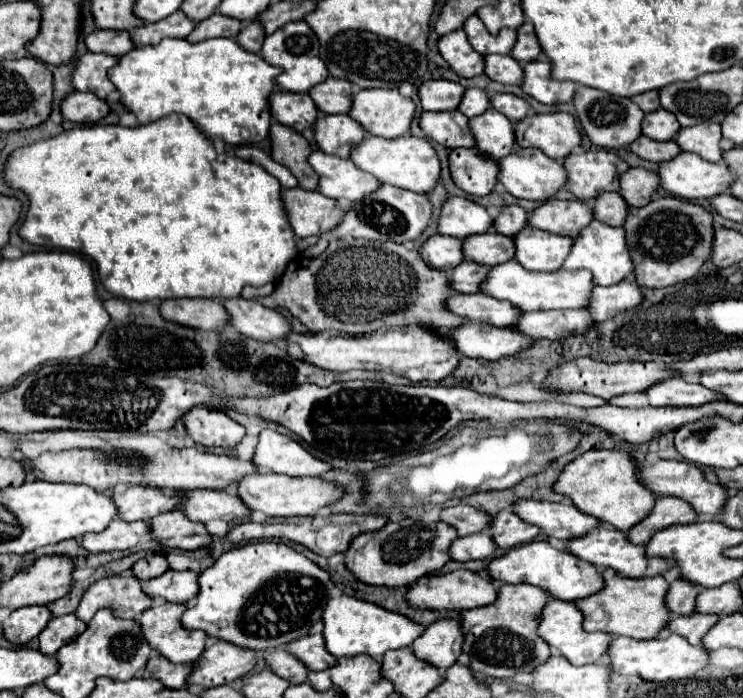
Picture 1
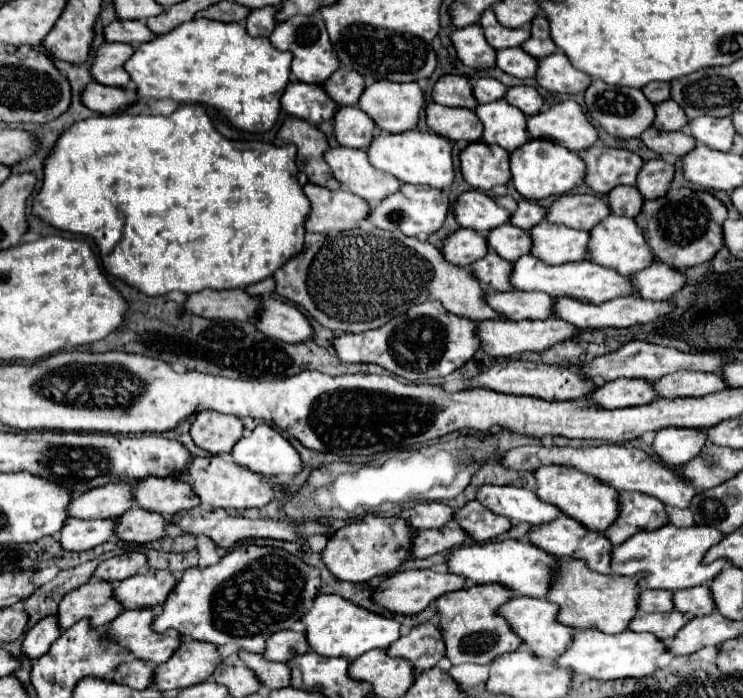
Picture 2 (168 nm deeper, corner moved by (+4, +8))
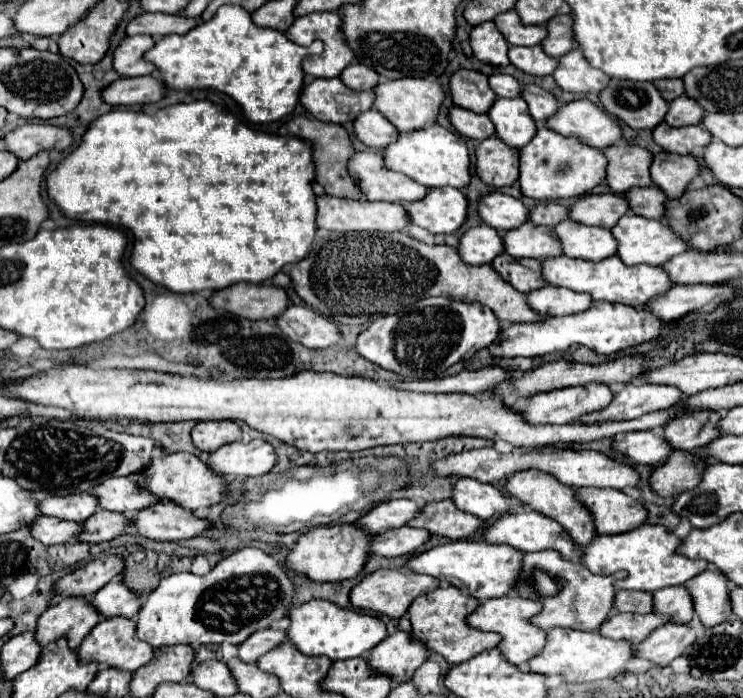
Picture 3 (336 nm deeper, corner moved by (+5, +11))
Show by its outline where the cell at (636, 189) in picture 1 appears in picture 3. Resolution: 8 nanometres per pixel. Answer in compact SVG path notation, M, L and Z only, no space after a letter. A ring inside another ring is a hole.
M661 152L655 156L651 166L651 178L655 186L663 188L669 198L677 200L683 196L687 186L693 178L697 178L701 172L701 166L693 154L671 154Z

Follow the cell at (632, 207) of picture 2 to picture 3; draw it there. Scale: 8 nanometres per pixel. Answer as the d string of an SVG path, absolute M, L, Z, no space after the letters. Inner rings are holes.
M633 188L629 194L629 206L633 214L645 216L645 218L657 218L663 220L665 218L665 204L667 204L667 194L657 188Z

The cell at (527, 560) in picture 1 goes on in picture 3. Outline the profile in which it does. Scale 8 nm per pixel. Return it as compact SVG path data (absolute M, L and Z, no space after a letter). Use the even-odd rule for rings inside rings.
M449 542L435 546L431 550L425 550L405 562L405 568L417 574L429 574L441 582L445 578L449 584L455 584L455 588L465 590L469 596L477 600L489 600L511 594L511 580L519 574L519 552L515 548L507 548L505 544L487 544L487 542Z

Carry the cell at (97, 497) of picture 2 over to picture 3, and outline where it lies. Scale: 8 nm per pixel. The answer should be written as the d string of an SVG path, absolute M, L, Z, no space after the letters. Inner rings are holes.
M69 494L69 496L49 496L39 502L43 516L53 516L59 520L83 522L97 512L95 498L91 494Z

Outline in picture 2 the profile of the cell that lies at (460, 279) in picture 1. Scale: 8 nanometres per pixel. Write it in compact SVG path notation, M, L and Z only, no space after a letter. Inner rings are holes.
M492 251L472 263L472 275L482 283L482 287L488 287L494 291L512 289L512 287L508 287L508 271L512 271L512 263L500 259Z

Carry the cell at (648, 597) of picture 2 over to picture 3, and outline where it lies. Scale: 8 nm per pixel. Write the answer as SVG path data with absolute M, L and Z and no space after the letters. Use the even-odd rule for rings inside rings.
M617 592L613 604L615 604L617 612L647 614L647 612L651 612L651 594L647 594L647 592Z

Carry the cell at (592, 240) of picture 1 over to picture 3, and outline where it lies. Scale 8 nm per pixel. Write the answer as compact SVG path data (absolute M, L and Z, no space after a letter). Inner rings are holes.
M633 212L625 214L619 224L611 230L617 240L619 240L619 256L625 264L629 266L635 266L635 264L655 264L655 266L663 266L665 262L669 262L673 256L677 254L683 254L689 250L689 244L687 240L683 240L679 234L673 232L673 228L667 224L667 222L661 222L661 220L649 220L649 218L643 218L643 216L635 216Z

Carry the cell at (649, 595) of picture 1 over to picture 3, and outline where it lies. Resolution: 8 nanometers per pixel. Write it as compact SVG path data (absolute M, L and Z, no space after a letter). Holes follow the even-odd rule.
M543 550L543 552L531 552L523 556L523 566L521 572L515 580L515 592L523 598L531 598L541 602L541 612L537 616L531 618L531 622L541 628L541 630L551 630L551 628L573 628L573 630L585 630L585 632L593 632L597 630L603 620L609 618L611 608L613 608L613 600L615 600L615 588L613 582L621 580L627 576L625 571L619 571L611 575L591 574L587 572L587 568L583 568L583 564L575 564L569 560L563 560L559 556L559 552L555 550ZM541 570L545 574L549 574L557 586L557 594L555 596L541 596L537 592L535 586L535 578L533 572Z

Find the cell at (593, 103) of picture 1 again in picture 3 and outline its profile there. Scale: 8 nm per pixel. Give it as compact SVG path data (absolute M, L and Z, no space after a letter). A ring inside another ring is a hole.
M611 78L609 86L599 94L601 106L629 124L631 128L649 128L665 120L669 102L663 100L653 82L633 82Z

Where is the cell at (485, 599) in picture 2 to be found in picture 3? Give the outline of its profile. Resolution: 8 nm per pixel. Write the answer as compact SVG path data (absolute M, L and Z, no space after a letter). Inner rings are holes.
M441 586L415 598L407 610L407 616L411 620L415 638L419 638L429 650L441 654L449 664L459 664L499 644L499 636L493 632L475 632L475 628L467 628L467 624L463 624L463 620L467 620L467 612L477 608L477 604L479 600L471 600L465 592L459 592L459 588Z

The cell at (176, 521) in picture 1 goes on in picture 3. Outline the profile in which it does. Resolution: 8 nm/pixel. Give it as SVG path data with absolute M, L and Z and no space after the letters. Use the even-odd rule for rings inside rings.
M97 510L89 520L83 522L83 530L77 538L77 542L107 542L123 534L127 528L127 518L119 512L103 512Z

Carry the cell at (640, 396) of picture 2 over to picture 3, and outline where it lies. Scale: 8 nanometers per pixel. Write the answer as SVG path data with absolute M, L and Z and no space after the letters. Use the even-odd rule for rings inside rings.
M587 384L535 394L517 412L529 424L567 424L583 416L583 412L607 406L611 398L613 390L607 384Z

